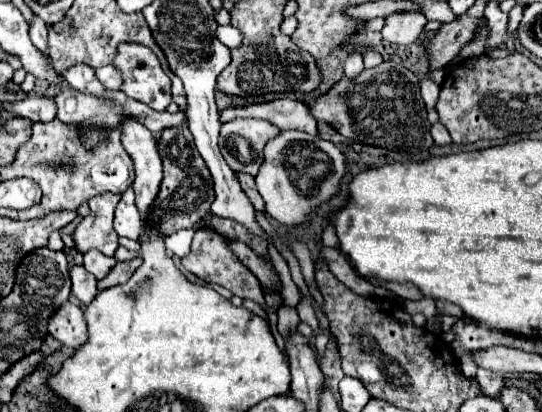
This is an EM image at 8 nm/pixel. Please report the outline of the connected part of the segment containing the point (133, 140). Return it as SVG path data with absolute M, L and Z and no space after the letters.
M130 116L122 120L120 130L122 146L134 162L136 206L142 220L146 220L146 210L150 210L150 202L154 202L162 182L162 162L156 152L156 138L154 132L150 132L140 120Z

